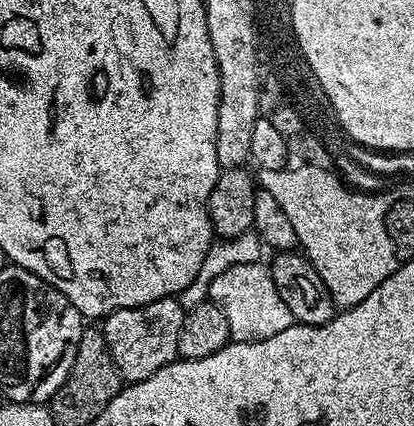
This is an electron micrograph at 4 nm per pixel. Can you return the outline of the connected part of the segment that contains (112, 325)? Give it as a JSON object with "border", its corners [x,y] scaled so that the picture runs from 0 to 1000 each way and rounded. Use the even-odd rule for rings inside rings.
{"border":[[[403,695],[331,723],[297,723],[249,744],[246,777],[266,840],[302,894],[326,897],[362,887],[391,859],[415,852],[430,838],[430,784],[440,775],[447,725],[432,702]]]}

